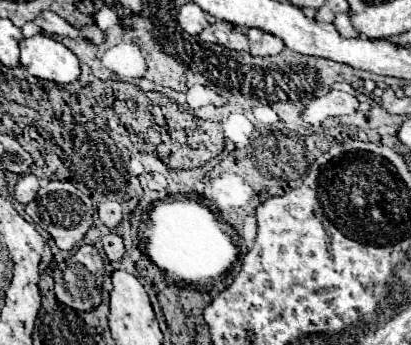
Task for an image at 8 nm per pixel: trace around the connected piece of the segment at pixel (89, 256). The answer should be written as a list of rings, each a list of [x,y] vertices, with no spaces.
[[[81,245],[73,257],[63,261],[63,271],[55,275],[55,295],[59,303],[75,311],[91,311],[101,303],[101,283],[103,283],[103,259],[93,245]]]

